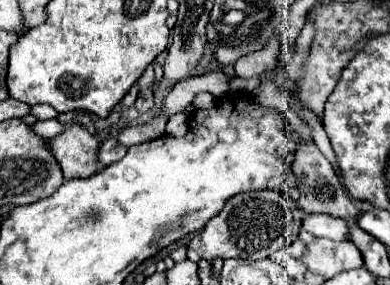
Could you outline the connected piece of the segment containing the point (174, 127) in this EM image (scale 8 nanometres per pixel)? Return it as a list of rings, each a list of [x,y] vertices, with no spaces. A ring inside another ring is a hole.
[[[177,113],[173,115],[169,121],[167,121],[167,135],[173,135],[173,137],[181,137],[187,133],[187,115],[185,113]]]

